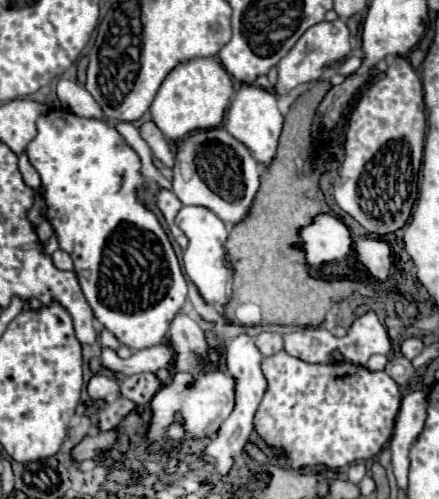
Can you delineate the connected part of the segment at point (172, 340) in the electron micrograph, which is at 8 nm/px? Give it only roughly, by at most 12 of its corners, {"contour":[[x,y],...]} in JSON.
{"contour":[[179,312],[167,338],[175,370],[187,372],[193,356],[209,356],[219,368],[221,352],[205,332]]}

